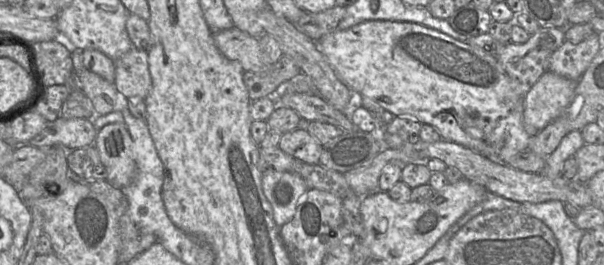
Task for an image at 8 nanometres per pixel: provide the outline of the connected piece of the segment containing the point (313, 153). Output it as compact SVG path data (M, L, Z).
M297 128L283 133L278 147L286 154L311 165L319 164L322 153L321 145L307 129Z

